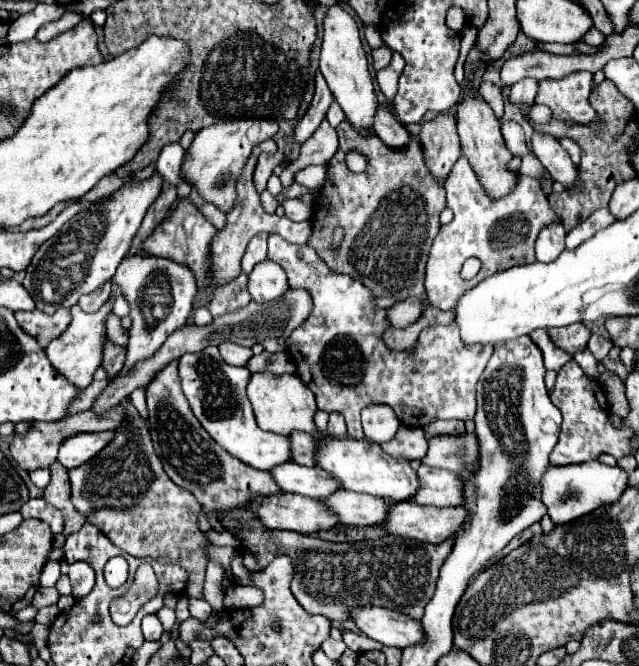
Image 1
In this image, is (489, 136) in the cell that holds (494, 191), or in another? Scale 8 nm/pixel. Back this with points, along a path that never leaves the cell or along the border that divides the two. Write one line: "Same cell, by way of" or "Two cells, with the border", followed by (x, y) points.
Same cell, by way of (494, 163)

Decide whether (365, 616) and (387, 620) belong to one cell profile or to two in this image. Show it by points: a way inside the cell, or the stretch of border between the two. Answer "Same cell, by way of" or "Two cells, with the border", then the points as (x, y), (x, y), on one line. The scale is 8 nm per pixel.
Same cell, by way of (376, 615)

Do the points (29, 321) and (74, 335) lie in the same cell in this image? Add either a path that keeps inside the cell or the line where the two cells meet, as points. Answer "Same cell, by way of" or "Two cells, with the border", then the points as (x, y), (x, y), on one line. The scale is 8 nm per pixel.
Two cells, with the border (45, 348), (68, 328), (71, 321), (70, 310)

